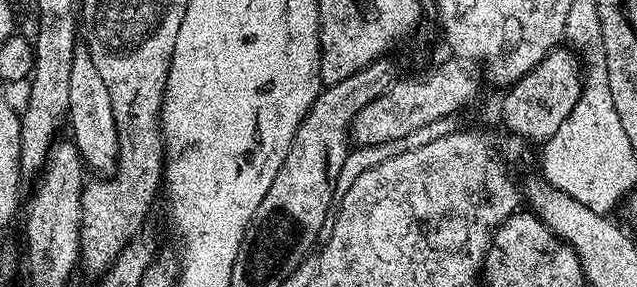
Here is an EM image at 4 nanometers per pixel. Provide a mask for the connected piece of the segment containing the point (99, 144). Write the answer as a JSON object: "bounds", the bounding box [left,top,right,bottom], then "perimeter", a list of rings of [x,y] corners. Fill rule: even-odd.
{"bounds":[67,45,119,177],"perimeter":[[[78,45],[71,57],[71,89],[67,93],[69,114],[67,127],[73,130],[71,141],[79,149],[82,164],[90,172],[101,177],[109,177],[117,170],[119,157],[119,137],[115,129],[115,113],[111,113],[111,93],[107,93],[107,85],[95,69],[95,61],[91,61],[89,48]]]}

